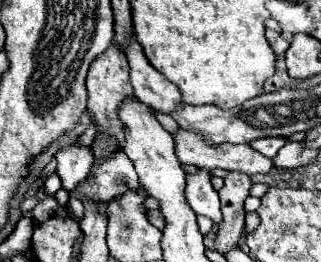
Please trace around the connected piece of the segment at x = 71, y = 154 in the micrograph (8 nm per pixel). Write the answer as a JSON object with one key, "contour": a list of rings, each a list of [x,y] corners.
{"contour":[[[81,136],[75,138],[69,146],[63,146],[57,154],[57,174],[61,176],[63,188],[73,190],[77,182],[89,176],[93,166],[93,152],[91,146],[81,146]]]}

